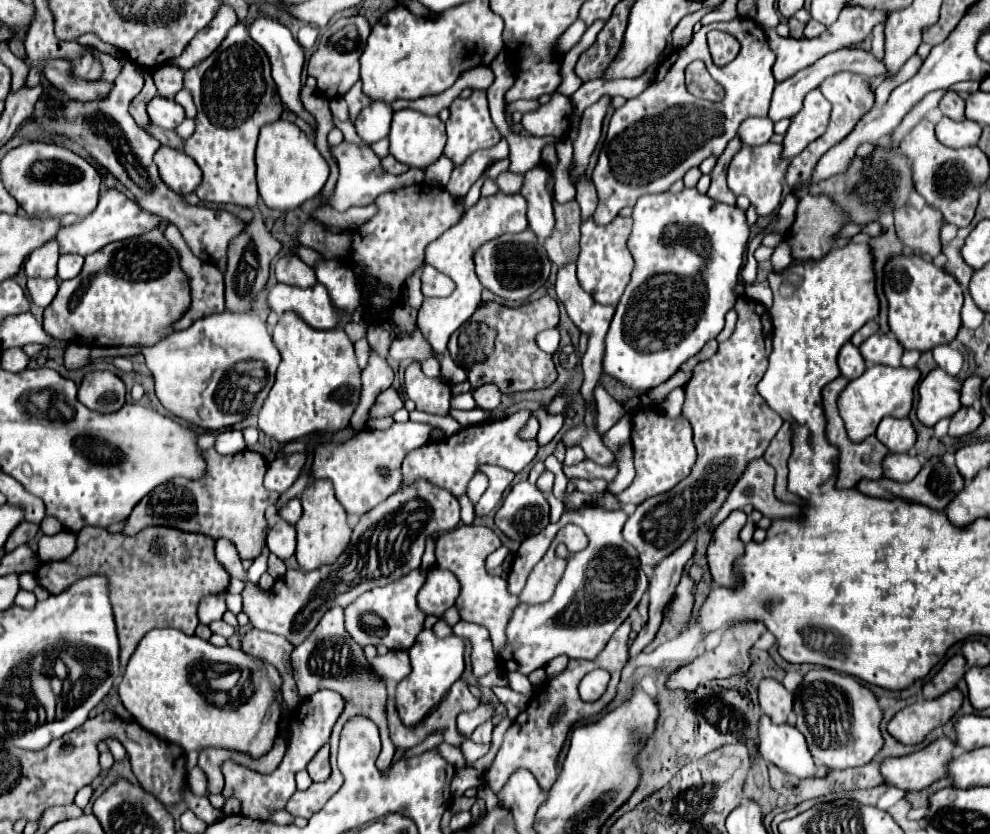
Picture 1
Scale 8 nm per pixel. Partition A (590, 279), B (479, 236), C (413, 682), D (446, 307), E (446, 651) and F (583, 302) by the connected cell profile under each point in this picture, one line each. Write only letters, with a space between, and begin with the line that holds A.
A
B D
C E
F

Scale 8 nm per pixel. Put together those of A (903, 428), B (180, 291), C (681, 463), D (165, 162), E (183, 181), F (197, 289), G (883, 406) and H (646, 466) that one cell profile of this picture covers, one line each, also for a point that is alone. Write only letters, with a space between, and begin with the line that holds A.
A
B
C H
D E
F
G

